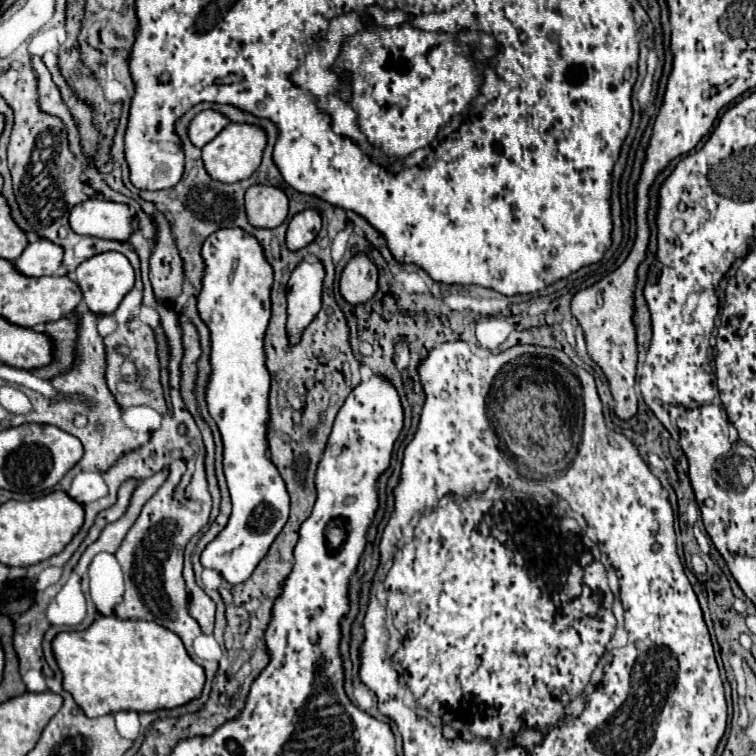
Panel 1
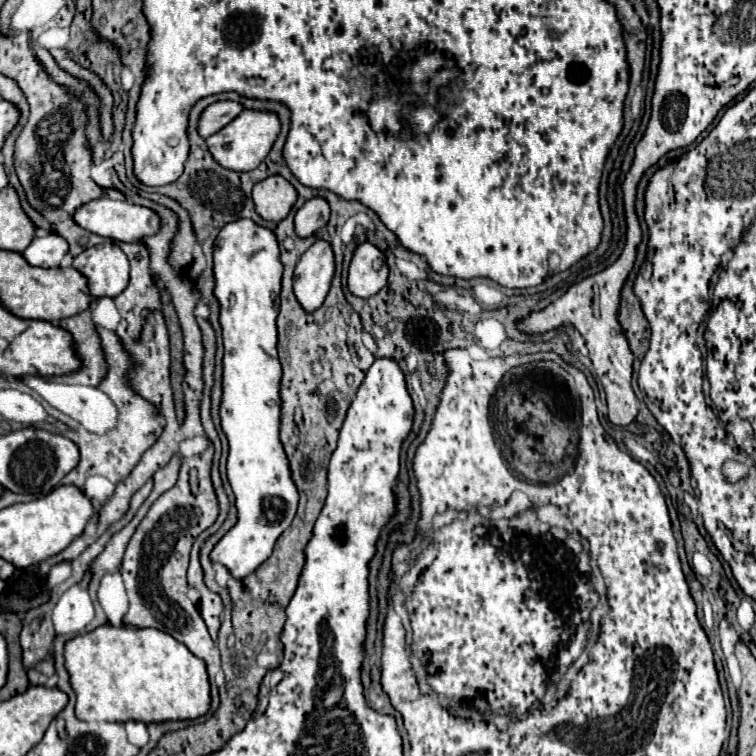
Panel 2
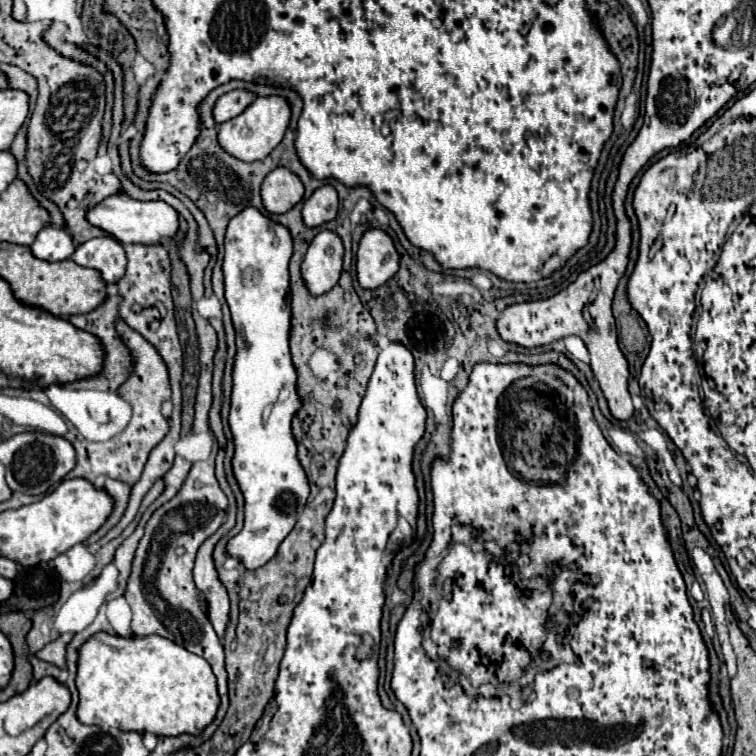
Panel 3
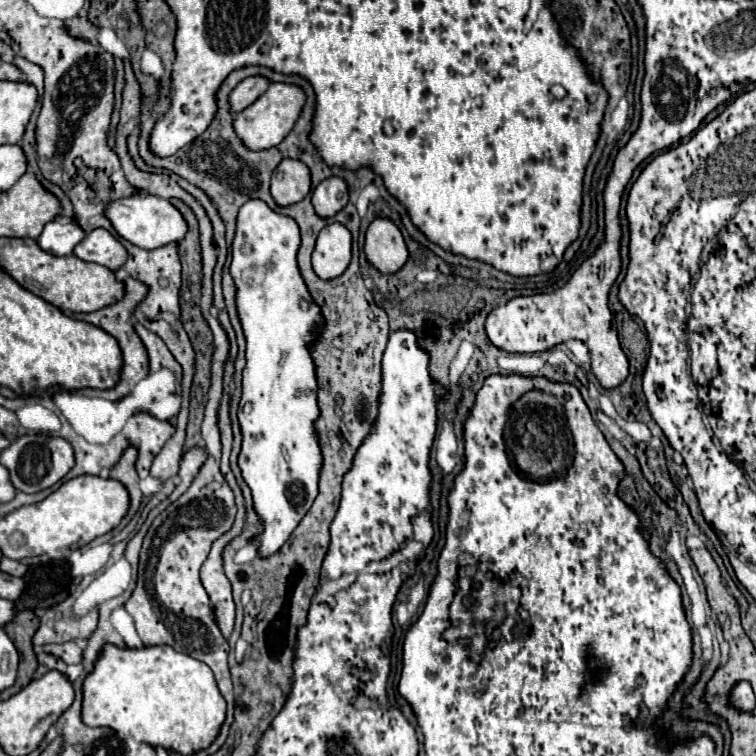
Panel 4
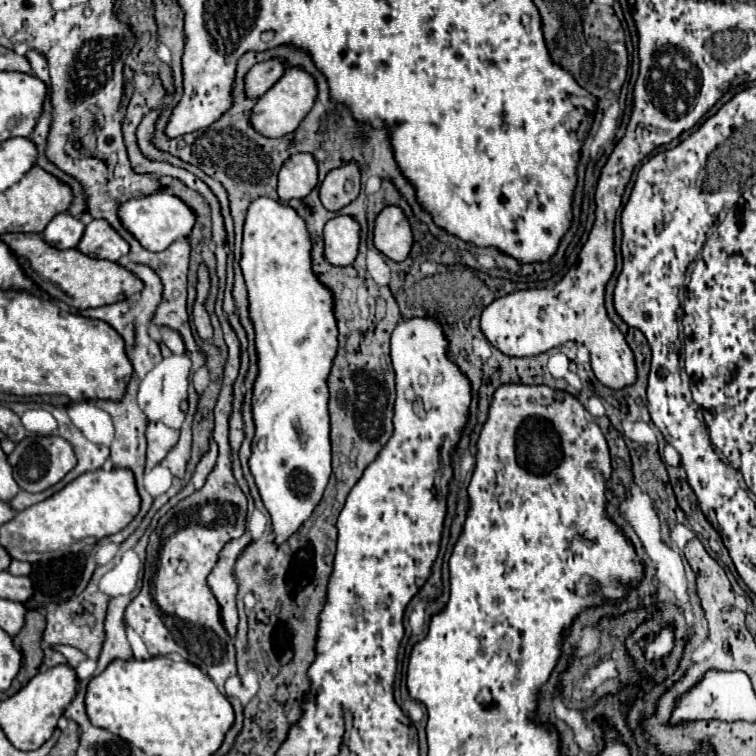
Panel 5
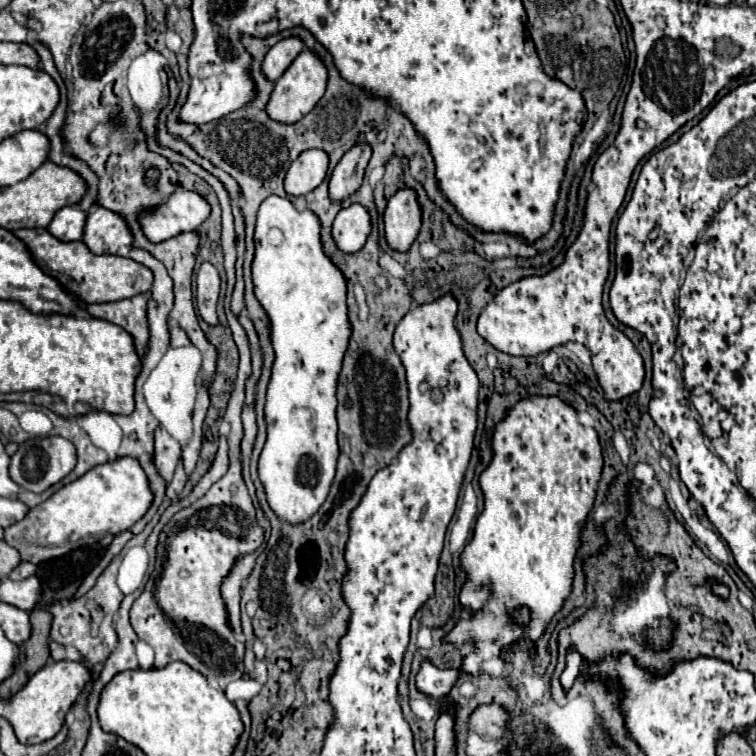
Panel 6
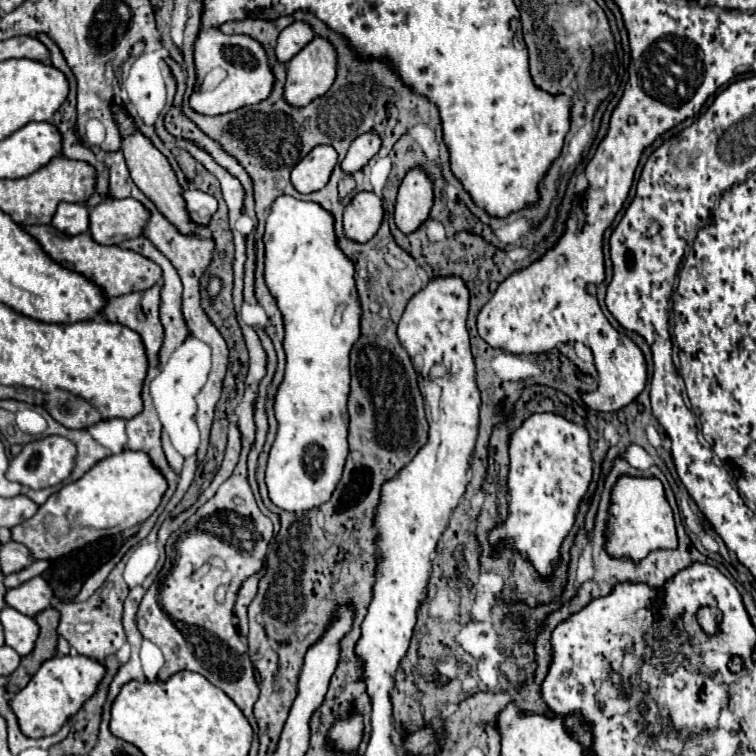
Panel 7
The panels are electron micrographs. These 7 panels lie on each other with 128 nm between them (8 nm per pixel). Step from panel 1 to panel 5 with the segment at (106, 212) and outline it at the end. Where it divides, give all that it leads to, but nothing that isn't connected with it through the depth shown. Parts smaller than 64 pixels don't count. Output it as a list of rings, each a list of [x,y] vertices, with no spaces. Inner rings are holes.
[[[164,190],[156,192],[152,196],[134,198],[134,200],[124,202],[120,206],[118,214],[120,214],[120,220],[122,220],[124,228],[128,232],[132,232],[138,238],[138,242],[150,252],[162,252],[174,240],[186,238],[196,224],[196,212],[186,202],[182,202],[178,196],[174,196],[170,192],[164,192]]]

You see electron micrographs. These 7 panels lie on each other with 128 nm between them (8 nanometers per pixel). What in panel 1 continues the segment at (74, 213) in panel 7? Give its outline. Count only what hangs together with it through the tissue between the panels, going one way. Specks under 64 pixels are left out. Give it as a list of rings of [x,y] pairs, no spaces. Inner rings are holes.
[[[40,238],[26,246],[26,250],[14,262],[14,266],[18,272],[26,276],[34,276],[34,278],[52,276],[60,268],[62,256],[64,256],[64,248],[60,248],[58,244],[52,244],[50,240]]]

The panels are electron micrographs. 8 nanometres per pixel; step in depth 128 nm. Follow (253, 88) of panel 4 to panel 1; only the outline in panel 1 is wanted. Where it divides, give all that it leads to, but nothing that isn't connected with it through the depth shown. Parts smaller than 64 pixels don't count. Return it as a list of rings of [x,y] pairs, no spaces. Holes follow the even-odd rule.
[[[204,110],[200,112],[192,122],[190,122],[190,128],[188,128],[188,134],[190,134],[190,140],[194,146],[202,148],[204,144],[208,144],[212,138],[216,138],[220,134],[222,128],[226,128],[230,120],[216,112],[216,110]]]

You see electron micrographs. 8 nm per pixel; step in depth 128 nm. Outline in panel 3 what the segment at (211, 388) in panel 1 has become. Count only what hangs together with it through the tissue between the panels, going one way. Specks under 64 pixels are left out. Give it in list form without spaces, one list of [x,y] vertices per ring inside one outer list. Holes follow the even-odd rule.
[[[248,206],[248,208],[244,208],[244,212],[236,214],[230,220],[228,230],[226,230],[226,238],[224,238],[224,264],[222,264],[222,270],[224,270],[224,296],[226,296],[226,302],[228,302],[230,312],[232,312],[232,322],[234,322],[234,328],[236,328],[236,346],[238,346],[236,362],[234,362],[234,374],[232,374],[234,386],[232,386],[232,406],[230,406],[230,430],[234,434],[234,444],[236,444],[232,466],[234,466],[234,476],[236,476],[236,480],[240,484],[240,490],[244,494],[244,500],[246,500],[246,520],[244,520],[242,532],[228,542],[228,554],[236,556],[250,570],[264,566],[276,554],[276,548],[280,546],[284,536],[288,536],[288,532],[294,528],[296,516],[304,508],[304,504],[308,500],[308,492],[310,492],[308,476],[306,476],[304,468],[300,468],[300,460],[296,456],[298,444],[296,444],[296,438],[292,436],[292,416],[296,416],[296,412],[300,410],[302,400],[300,400],[300,394],[298,394],[298,388],[296,388],[298,376],[296,376],[296,368],[292,364],[292,352],[290,352],[290,344],[288,344],[288,336],[292,334],[292,312],[288,312],[288,284],[290,284],[288,262],[290,262],[290,256],[292,256],[292,236],[288,236],[288,228],[284,228],[282,224],[278,224],[278,222],[270,220],[268,216],[264,216],[258,208]]]

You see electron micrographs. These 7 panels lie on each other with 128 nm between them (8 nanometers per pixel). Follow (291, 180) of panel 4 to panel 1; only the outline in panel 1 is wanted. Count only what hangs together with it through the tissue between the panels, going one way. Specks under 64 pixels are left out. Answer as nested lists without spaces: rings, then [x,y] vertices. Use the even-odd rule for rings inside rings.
[[[256,184],[246,192],[246,214],[252,226],[276,228],[288,216],[288,196],[276,186]]]

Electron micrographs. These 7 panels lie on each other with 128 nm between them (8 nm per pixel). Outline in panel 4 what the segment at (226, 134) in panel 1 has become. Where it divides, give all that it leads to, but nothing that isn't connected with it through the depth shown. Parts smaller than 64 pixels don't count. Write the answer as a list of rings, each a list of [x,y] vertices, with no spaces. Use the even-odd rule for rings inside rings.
[[[272,82],[268,86],[268,90],[254,104],[250,104],[246,110],[236,114],[236,118],[234,118],[236,134],[242,138],[242,142],[250,150],[272,148],[272,146],[280,144],[288,136],[288,132],[294,128],[302,108],[304,108],[304,100],[306,100],[306,96],[300,86],[286,84],[286,82]]]

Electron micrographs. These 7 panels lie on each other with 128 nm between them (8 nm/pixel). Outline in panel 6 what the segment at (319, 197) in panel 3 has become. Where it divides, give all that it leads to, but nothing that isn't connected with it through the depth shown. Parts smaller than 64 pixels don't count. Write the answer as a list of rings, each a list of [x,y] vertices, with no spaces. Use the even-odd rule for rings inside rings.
[[[366,142],[354,144],[342,156],[342,160],[338,162],[338,166],[334,168],[334,172],[330,176],[330,198],[332,200],[342,202],[344,198],[348,198],[350,194],[354,194],[360,188],[364,168],[366,168],[370,156],[372,156],[372,148]]]

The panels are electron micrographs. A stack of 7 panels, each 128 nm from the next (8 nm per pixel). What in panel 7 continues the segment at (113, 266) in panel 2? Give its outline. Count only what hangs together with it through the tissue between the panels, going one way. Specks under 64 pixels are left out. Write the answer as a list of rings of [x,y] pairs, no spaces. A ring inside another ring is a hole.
[[[104,198],[90,212],[90,234],[98,244],[120,244],[128,238],[136,238],[144,232],[144,220],[148,220],[148,208],[132,198]]]

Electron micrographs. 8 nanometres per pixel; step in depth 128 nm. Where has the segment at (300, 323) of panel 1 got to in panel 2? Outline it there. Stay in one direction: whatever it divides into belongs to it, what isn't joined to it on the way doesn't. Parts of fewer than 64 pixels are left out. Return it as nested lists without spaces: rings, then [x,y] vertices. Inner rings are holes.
[[[316,240],[300,258],[294,270],[294,294],[306,312],[322,306],[336,270],[330,242]]]

